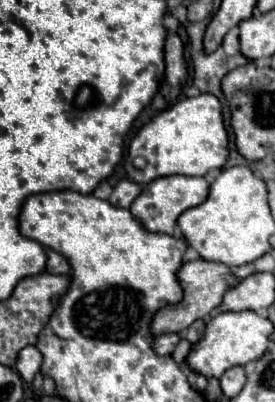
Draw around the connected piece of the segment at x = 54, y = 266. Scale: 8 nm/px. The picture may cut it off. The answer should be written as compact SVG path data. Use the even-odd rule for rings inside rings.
M44 249L44 251L46 251L46 257L48 257L46 269L44 269L46 273L68 273L70 271L70 265L62 255L58 255L52 249Z

